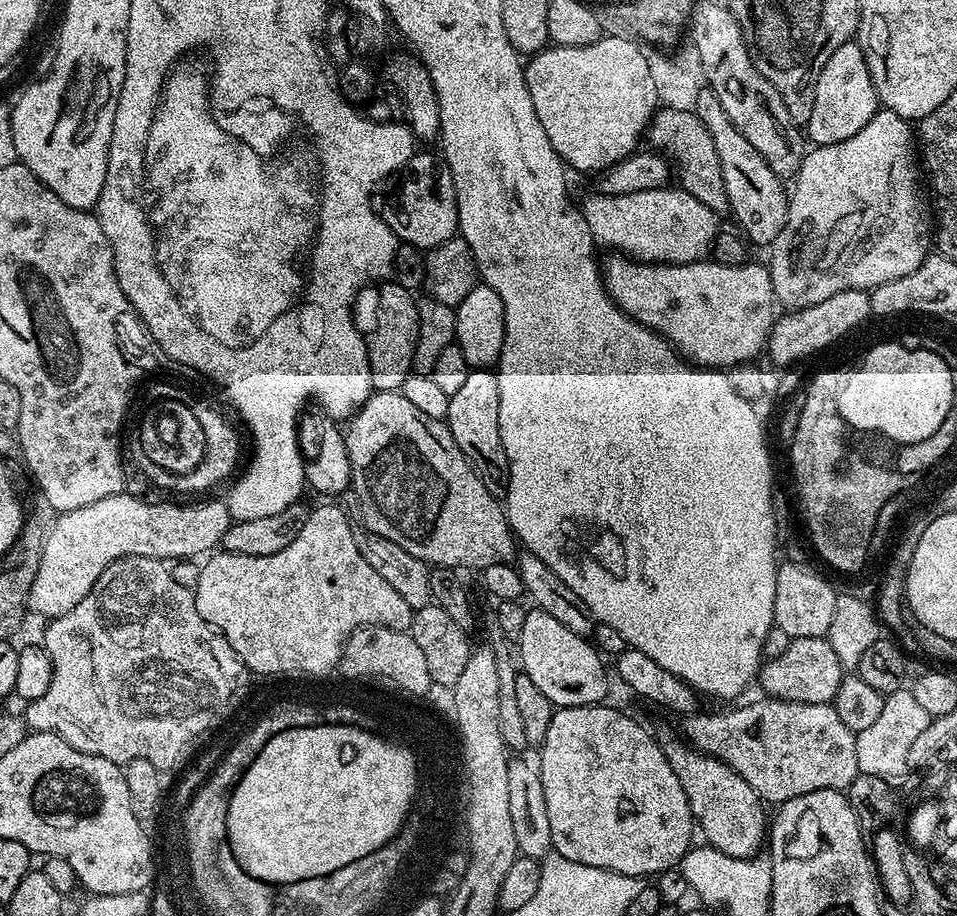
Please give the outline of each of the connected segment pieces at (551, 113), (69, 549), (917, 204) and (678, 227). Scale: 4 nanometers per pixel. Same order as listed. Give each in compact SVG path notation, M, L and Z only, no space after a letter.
M604 34L593 44L545 46L527 57L524 77L530 90L530 102L534 102L534 114L538 114L538 122L542 122L546 138L550 138L550 146L554 146L569 169L599 174L637 151L639 144L636 143L642 140L658 108L652 64L644 57L643 50L627 35Z
M128 495L111 496L104 498L102 502L57 515L56 524L44 543L38 574L28 595L27 607L31 611L33 608L43 618L55 618L74 610L74 606L78 606L78 602L82 602L82 598L90 594L102 570L106 570L106 566L110 566L118 558L145 556L165 562L200 558L211 553L228 532L230 513L223 499L208 500L205 504L151 504L148 500Z
M881 110L858 132L854 138L846 138L846 142L837 144L822 144L813 147L805 155L800 164L800 170L794 177L796 189L793 187L788 201L788 213L786 214L786 226L782 226L782 234L770 245L772 252L772 294L777 301L785 304L785 309L799 310L809 308L818 302L826 302L826 298L834 298L834 294L841 292L843 288L862 288L873 290L880 284L890 282L894 278L902 278L910 274L910 270L918 270L922 262L930 255L930 216L924 213L924 204L920 201L920 176L916 173L918 168L918 152L912 149L914 144L914 128L909 121L903 120L898 114L887 110Z
M665 186L654 190L642 190L621 196L600 196L596 200L583 201L582 211L586 226L590 226L592 238L597 245L608 248L621 248L629 252L631 259L649 266L659 266L673 262L695 262L703 260L713 251L718 231L717 213L708 204L685 192L679 186Z

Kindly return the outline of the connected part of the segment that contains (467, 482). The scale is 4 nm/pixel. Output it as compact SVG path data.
M373 391L368 401L360 407L355 416L347 421L344 441L346 442L346 450L350 458L350 470L352 471L350 488L351 491L358 494L358 498L362 502L362 515L366 518L366 526L370 526L370 530L374 530L374 534L382 534L382 538L390 538L390 542L398 542L398 546L402 546L402 550L406 550L406 554L414 554L414 558L418 558L422 563L438 568L453 570L476 568L476 570L482 570L486 566L507 564L517 555L518 541L512 534L512 527L508 525L508 517L501 501L492 496L490 490L486 490L486 486L482 486L482 478L478 478L478 474L474 474L466 454L462 454L458 442L454 442L454 434L450 434L447 423L438 418L430 418L423 410L418 410L404 396L403 391Z

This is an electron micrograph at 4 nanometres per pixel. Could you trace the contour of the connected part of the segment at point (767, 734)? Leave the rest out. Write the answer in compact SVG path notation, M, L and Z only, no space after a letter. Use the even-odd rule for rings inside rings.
M783 698L763 699L756 700L753 704L746 705L745 708L736 708L733 712L720 712L717 716L689 715L685 719L688 721L684 724L684 732L688 735L687 743L695 748L697 752L706 752L716 760L722 760L724 763L729 764L742 778L746 778L746 782L750 782L750 786L760 795L760 799L769 805L779 806L786 803L787 800L793 800L814 791L834 790L835 792L844 792L847 790L851 783L854 782L856 776L860 775L858 755L855 750L857 733L852 732L850 726L846 726L846 722L842 722L842 718L838 718L836 707L832 704L811 704L810 702L798 702L797 700L785 700Z

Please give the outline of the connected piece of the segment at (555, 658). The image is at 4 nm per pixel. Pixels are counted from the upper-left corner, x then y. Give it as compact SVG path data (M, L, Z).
M537 607L526 611L518 647L523 675L528 676L556 708L590 706L605 699L608 692L605 657L591 639L574 634L574 630L566 630L558 618L550 618L550 614Z

